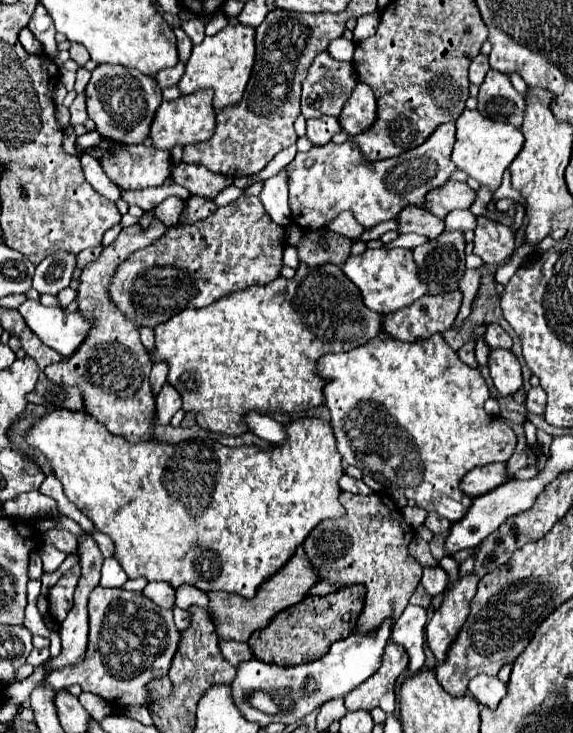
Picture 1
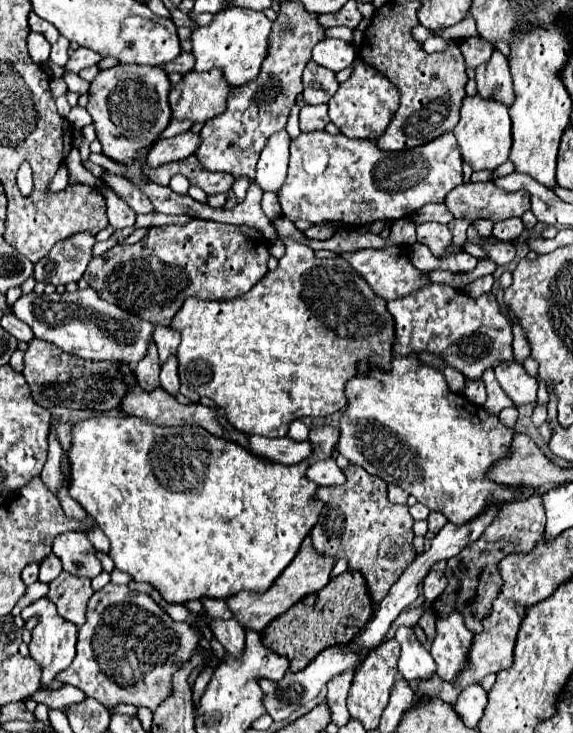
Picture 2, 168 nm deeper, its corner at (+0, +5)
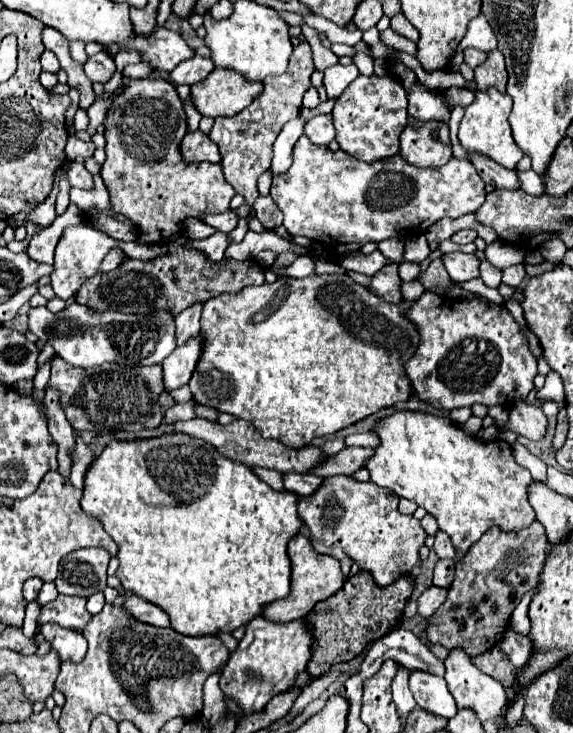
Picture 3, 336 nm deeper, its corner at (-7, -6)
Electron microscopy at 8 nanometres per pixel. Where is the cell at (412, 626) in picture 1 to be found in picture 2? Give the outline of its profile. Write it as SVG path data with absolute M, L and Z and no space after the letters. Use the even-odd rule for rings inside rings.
M400 627L396 631L394 637L402 651L400 651L400 659L398 659L398 673L406 679L406 681L424 681L424 679L432 679L432 675L436 673L436 663L432 659L432 655L428 653L428 649L424 649L414 633L412 627Z

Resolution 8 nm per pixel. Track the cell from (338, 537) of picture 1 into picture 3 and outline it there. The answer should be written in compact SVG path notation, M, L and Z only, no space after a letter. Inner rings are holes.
M331 476L323 482L323 488L319 488L311 496L303 496L297 504L299 516L305 522L305 526L311 530L311 540L321 542L325 546L339 546L353 562L359 564L363 572L369 572L377 586L385 588L399 580L401 576L409 576L417 564L419 564L419 548L423 546L427 534L423 532L421 524L413 516L403 516L397 510L399 496L387 488L379 488L373 482L359 482L353 476Z

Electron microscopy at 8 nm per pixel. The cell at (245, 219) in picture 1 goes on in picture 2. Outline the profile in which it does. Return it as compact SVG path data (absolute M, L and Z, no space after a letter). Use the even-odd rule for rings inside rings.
M192 219L184 225L168 223L162 227L152 227L138 243L134 245L114 245L104 255L94 257L84 273L86 283L96 289L100 297L130 309L138 317L148 317L156 327L170 325L172 317L178 313L186 297L196 295L202 299L234 299L250 291L260 277L268 273L268 241L264 235L252 227L238 227L228 223L216 223L206 219Z

